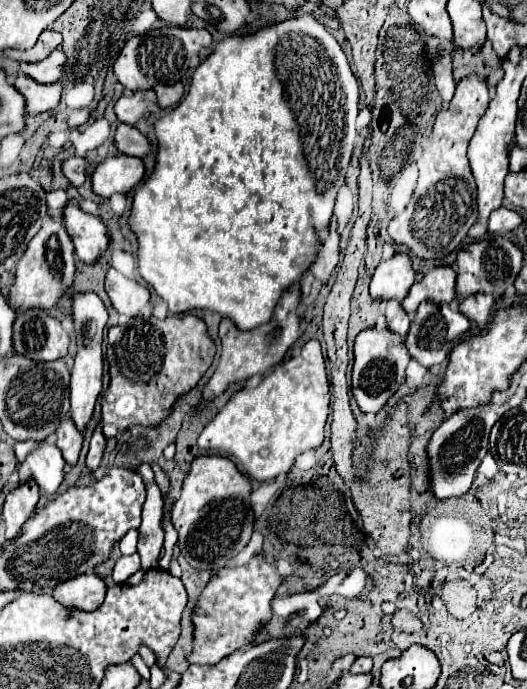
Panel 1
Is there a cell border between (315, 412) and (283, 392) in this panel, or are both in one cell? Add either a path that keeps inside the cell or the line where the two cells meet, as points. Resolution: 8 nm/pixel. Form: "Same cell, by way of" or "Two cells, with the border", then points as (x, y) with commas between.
Same cell, by way of (313, 408)

